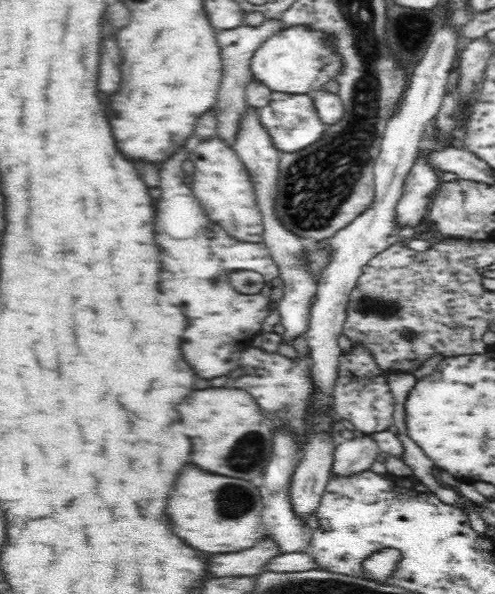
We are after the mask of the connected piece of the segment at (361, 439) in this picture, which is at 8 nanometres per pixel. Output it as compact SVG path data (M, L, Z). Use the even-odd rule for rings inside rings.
M371 433L354 438L339 439L333 452L332 470L347 475L371 468L371 464L379 454L378 443Z

